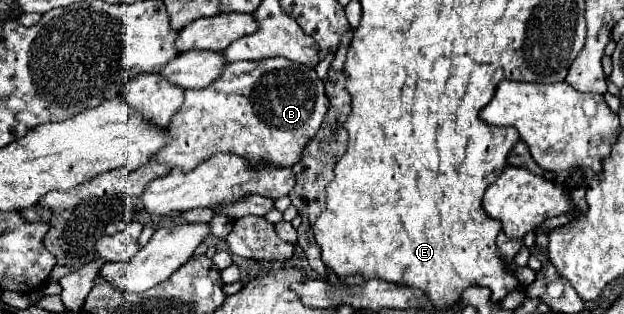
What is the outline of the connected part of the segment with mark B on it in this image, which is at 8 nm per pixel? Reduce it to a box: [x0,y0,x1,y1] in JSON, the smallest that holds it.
[151,58,329,172]

